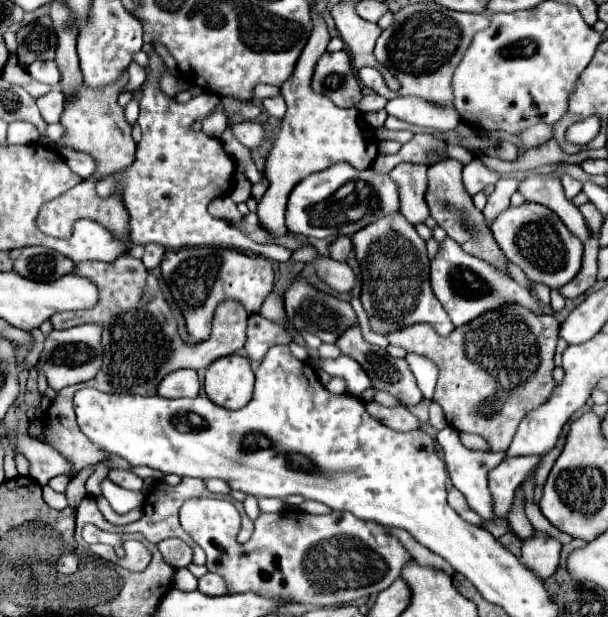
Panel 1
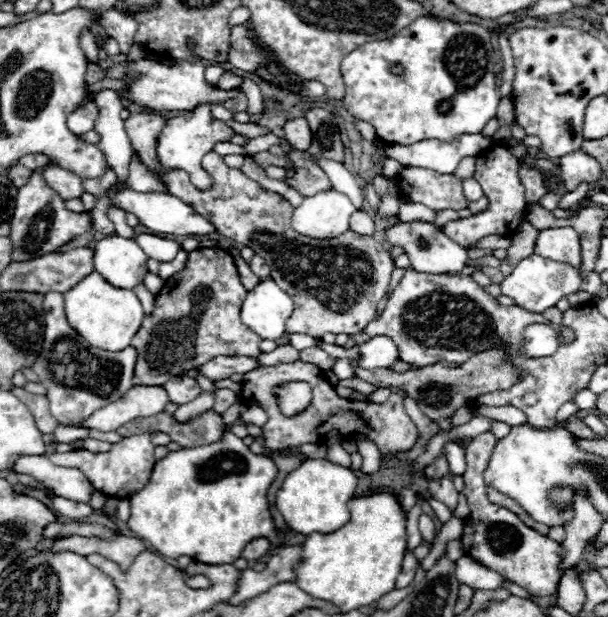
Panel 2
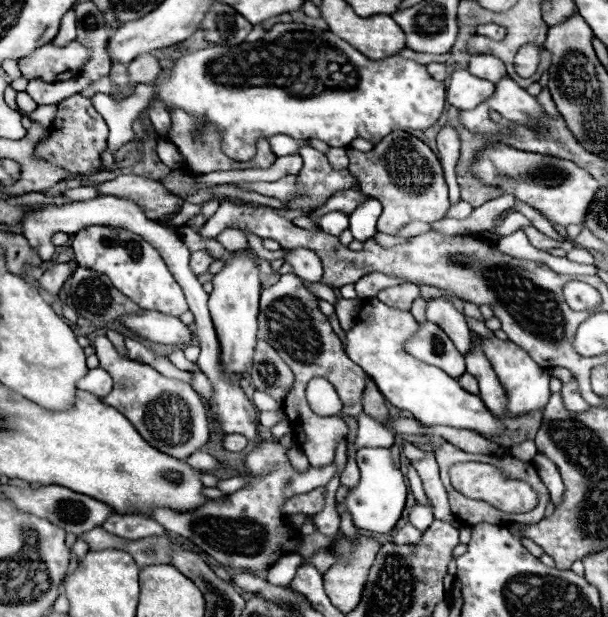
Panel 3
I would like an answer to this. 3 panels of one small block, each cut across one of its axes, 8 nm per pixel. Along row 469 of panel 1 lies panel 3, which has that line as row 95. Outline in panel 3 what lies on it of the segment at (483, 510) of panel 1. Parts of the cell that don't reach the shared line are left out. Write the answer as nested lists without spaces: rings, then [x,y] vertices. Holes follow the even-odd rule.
[[[456,70],[450,76],[450,86],[446,90],[448,102],[458,110],[472,110],[480,102],[486,102],[492,96],[496,86],[488,80],[476,78],[468,70]]]

